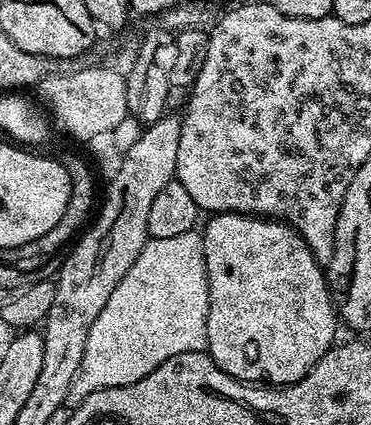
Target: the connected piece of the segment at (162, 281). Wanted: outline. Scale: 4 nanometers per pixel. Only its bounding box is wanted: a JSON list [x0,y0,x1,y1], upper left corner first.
[65,230,209,405]

